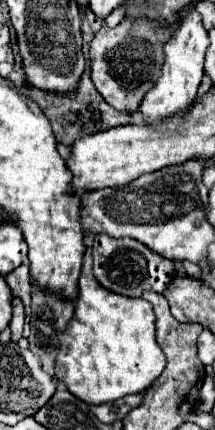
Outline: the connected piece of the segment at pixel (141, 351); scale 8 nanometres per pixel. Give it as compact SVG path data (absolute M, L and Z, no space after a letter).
M88 247L79 279L75 317L61 337L55 375L81 401L103 405L129 393L141 393L153 385L165 367L165 357L155 341L155 315L151 303L143 297L123 297L105 289L93 277L92 264L92 247Z

